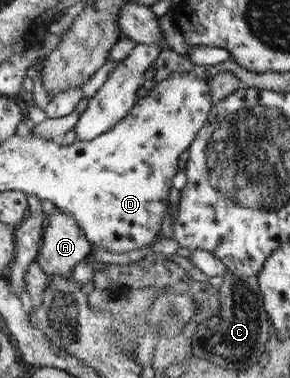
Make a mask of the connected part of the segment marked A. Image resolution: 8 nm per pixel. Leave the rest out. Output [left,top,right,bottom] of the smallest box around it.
[38,209,95,277]

